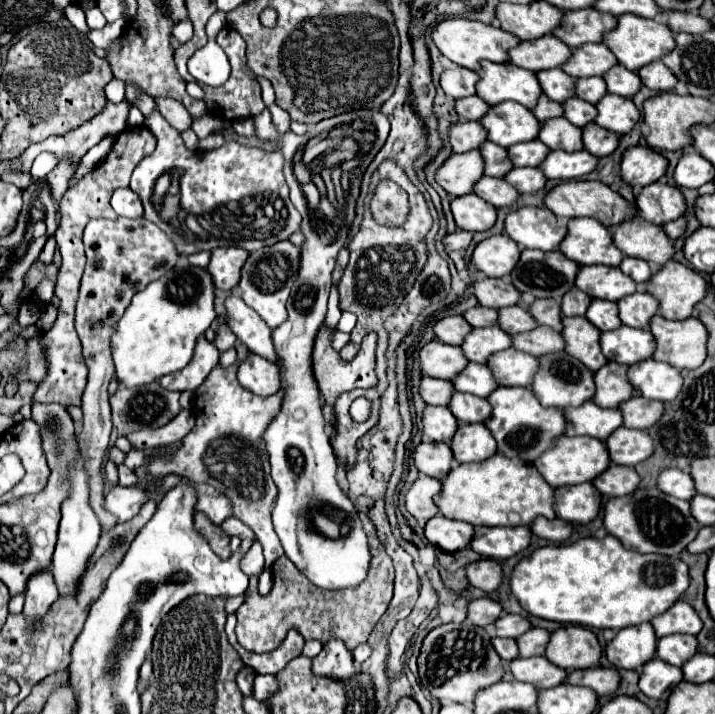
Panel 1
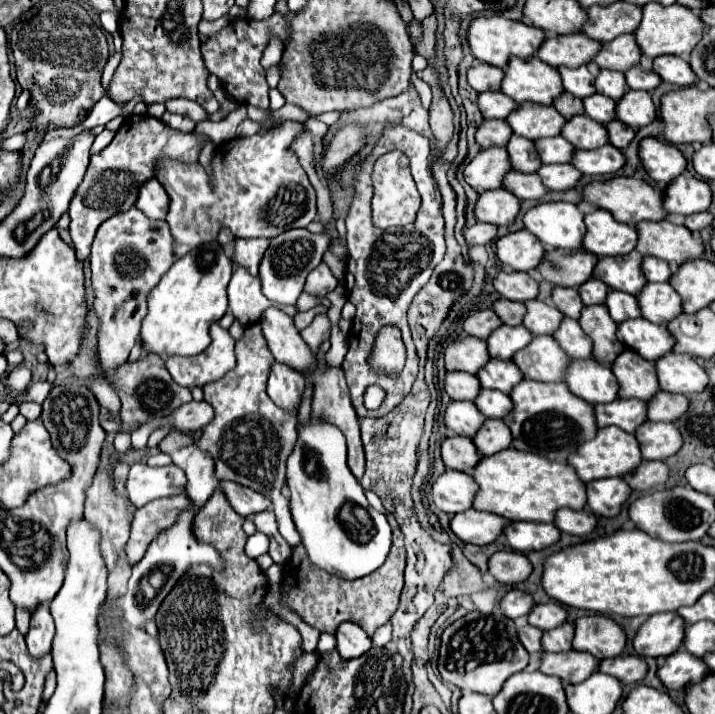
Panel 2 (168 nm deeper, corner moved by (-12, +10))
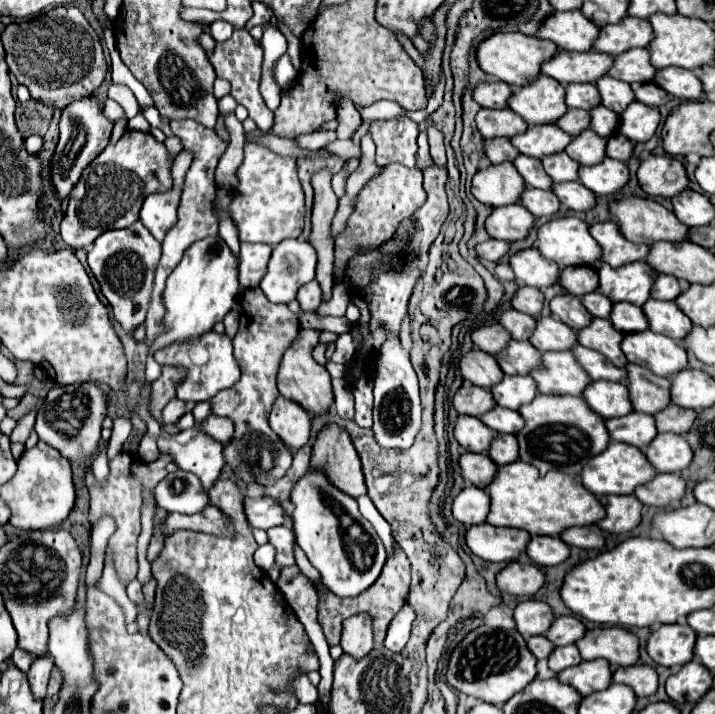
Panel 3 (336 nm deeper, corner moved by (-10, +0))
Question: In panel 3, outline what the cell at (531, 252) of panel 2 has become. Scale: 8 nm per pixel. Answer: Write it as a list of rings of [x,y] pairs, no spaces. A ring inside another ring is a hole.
[[[536,248],[520,250],[510,258],[510,266],[514,268],[516,280],[524,286],[548,288],[558,282],[560,266],[546,260]]]

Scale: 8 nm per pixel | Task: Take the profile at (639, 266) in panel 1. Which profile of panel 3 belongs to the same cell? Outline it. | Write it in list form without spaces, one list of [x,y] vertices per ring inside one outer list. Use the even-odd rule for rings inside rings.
[[[658,274],[654,288],[652,288],[652,298],[656,300],[676,300],[676,296],[680,296],[680,284],[674,276],[668,274]]]

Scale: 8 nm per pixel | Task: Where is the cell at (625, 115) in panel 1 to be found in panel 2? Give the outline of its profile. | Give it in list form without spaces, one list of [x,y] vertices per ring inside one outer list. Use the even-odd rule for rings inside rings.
[[[628,90],[616,102],[616,118],[634,130],[650,124],[656,118],[656,108],[650,94],[644,90]]]

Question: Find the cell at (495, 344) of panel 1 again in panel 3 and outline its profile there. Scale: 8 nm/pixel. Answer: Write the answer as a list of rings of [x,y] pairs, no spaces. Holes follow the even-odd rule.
[[[512,340],[500,354],[496,354],[496,360],[500,368],[504,370],[504,374],[526,376],[542,364],[542,352],[536,350],[530,342]]]

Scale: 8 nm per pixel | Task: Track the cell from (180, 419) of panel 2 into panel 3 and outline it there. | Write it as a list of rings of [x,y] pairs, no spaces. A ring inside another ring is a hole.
[[[210,416],[204,424],[202,430],[210,436],[214,436],[216,440],[220,440],[222,444],[226,444],[230,440],[230,436],[234,434],[234,422],[230,418],[222,418],[222,416]]]

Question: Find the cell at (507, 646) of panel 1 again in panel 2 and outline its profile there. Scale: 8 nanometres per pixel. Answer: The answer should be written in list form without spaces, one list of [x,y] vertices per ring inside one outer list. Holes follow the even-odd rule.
[[[522,626],[522,628],[518,628],[518,638],[520,638],[520,642],[524,644],[524,648],[532,654],[532,652],[540,652],[542,650],[542,646],[540,646],[540,636],[542,636],[542,632],[538,630],[538,628],[534,628],[534,626]]]

